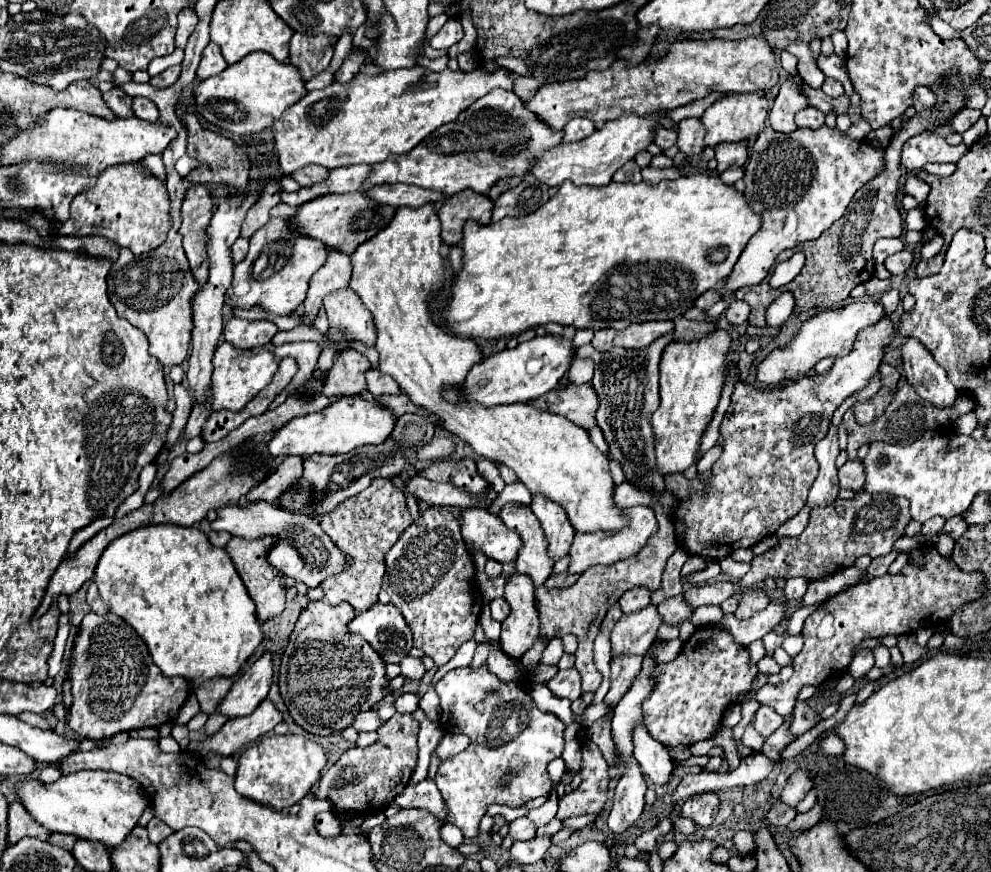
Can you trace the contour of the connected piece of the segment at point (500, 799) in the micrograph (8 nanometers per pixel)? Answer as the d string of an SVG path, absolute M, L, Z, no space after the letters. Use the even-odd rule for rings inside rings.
M481 666L479 670L471 670L471 668L457 668L447 672L437 684L435 684L435 692L441 698L441 714L443 714L443 726L447 732L451 734L465 734L469 736L469 746L467 750L463 750L461 754L457 754L457 758L449 758L439 766L439 772L435 776L435 784L443 796L443 800L449 806L449 822L459 826L463 836L475 838L479 834L477 826L479 820L485 816L487 808L491 804L507 804L507 806L521 806L527 800L533 800L537 796L547 796L551 790L551 778L547 774L547 764L561 756L563 752L563 732L565 732L565 724L553 716L553 714L545 714L541 710L537 710L531 696L529 696L529 682L503 682L499 676L491 674L487 670L487 666ZM511 770L517 776L511 780L511 784L507 786L507 790L499 788L499 780L501 776Z

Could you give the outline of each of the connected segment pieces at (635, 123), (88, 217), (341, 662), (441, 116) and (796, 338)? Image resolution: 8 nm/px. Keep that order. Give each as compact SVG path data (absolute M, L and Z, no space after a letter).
M657 110L643 116L623 112L623 116L605 122L605 126L593 132L589 138L573 144L561 144L559 148L543 154L541 160L533 164L531 174L547 186L559 186L563 180L571 180L577 186L605 186L611 182L611 176L617 168L621 168L625 162L633 160L637 152L645 152L653 144L655 130L661 128L661 118L667 118L667 110Z
M119 164L105 168L97 184L81 192L71 202L71 216L59 228L59 234L85 236L85 234L101 234L115 240L123 248L131 248L135 256L149 252L163 244L169 232L169 196L167 188L155 176L145 176L139 172L135 164Z
M321 600L309 602L307 608L299 614L299 620L289 636L289 644L281 656L279 682L277 682L281 698L285 700L293 720L311 734L327 736L351 726L351 722L359 712L369 710L377 700L381 700L387 694L385 686L389 684L389 680L385 678L383 660L379 658L377 652L369 648L369 644L361 636L355 636L347 630L347 622L353 616L355 612L347 602L341 602L337 606Z
M399 68L399 72L381 72L381 74L365 74L359 72L347 84L333 82L323 90L313 90L299 104L293 104L283 112L283 120L275 120L273 124L273 142L277 150L279 164L283 172L293 174L299 168L309 164L319 164L329 170L351 166L351 164L379 164L389 156L399 156L411 152L423 138L427 138L435 128L455 120L455 116L467 108L473 100L485 96L495 88L513 90L511 78L505 70L497 72L483 72L479 68L471 72L451 72L449 68L443 72L427 70L427 80L415 88L415 80L423 76L423 68Z
M853 302L839 310L825 310L821 314L811 316L793 334L789 344L771 350L771 354L767 354L767 358L757 366L757 382L763 386L779 386L785 380L807 374L823 358L845 356L847 352L851 352L857 332L879 322L883 316L885 312L879 302Z

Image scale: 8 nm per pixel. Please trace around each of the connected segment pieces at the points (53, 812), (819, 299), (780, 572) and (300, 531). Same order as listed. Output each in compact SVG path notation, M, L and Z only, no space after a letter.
M103 770L73 772L61 776L53 784L43 784L37 778L25 778L15 784L15 794L33 820L49 832L73 834L77 838L103 842L107 846L121 844L127 838L127 832L137 826L143 808L149 804L149 796L143 788L139 788L137 780Z
M945 80L935 82L933 86L929 86L929 90L935 94L937 102L931 108L925 108L923 112L915 114L913 118L909 118L907 122L903 122L901 130L895 132L895 136L891 138L889 146L883 152L883 160L885 166L883 170L869 180L863 188L859 188L859 192L853 196L853 200L847 206L847 212L827 230L823 232L817 240L813 242L801 242L795 248L789 248L785 252L781 252L777 256L777 262L783 262L787 258L791 258L795 252L803 252L805 254L805 266L801 268L801 272L795 276L795 280L791 280L787 286L783 288L771 288L769 286L769 278L765 278L761 284L757 286L747 286L747 288L739 288L735 292L737 300L743 300L751 306L751 314L749 314L749 322L755 326L765 326L765 310L769 308L769 304L781 294L781 290L791 290L795 294L795 310L797 312L805 312L811 308L831 308L835 304L841 304L849 298L849 292L869 280L867 272L873 270L873 244L877 238L881 236L901 236L903 234L903 222L895 204L895 194L899 188L899 152L901 146L911 138L917 136L921 132L927 130L935 130L935 126L939 126L941 122L945 122L951 114L955 114L959 108L963 108L963 100L965 100L965 92L961 88L957 88L953 82L945 84Z
M857 492L851 500L835 500L835 504L827 508L813 508L809 516L807 528L795 538L781 538L775 548L759 554L751 562L751 570L737 582L715 582L699 588L687 590L683 596L693 606L699 608L703 604L721 604L729 596L743 594L753 586L759 586L767 578L773 580L789 580L795 576L803 576L807 580L821 580L835 574L841 568L847 568L855 562L855 558L867 554L871 558L889 554L893 542L903 536L907 522L911 520L909 504L903 498L895 496L875 496L869 492Z
M263 500L249 502L245 506L227 504L217 510L217 518L211 522L211 528L225 530L233 536L241 536L247 540L259 540L265 536L275 538L273 546L267 552L267 562L271 566L275 566L281 574L305 582L309 588L319 586L321 580L325 580L327 576L331 576L335 572L341 572L343 566L347 564L345 554L341 554L339 548L335 548L335 544L331 544L329 536L323 532L323 528L319 526L319 522L313 516L285 510L279 504L271 504L271 502L263 502Z

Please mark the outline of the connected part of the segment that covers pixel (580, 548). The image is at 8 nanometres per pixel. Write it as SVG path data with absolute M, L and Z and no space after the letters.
M635 506L635 508L629 508L627 512L631 512L631 524L627 528L623 528L623 532L593 532L593 534L579 534L577 532L575 534L575 540L573 540L573 546L571 546L571 552L569 552L569 556L571 556L569 572L581 574L595 564L613 564L617 560L631 558L659 530L655 512L649 506Z

